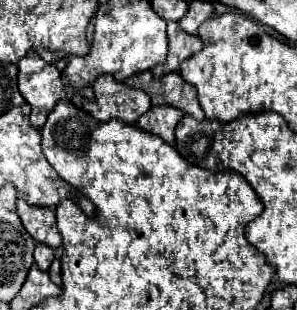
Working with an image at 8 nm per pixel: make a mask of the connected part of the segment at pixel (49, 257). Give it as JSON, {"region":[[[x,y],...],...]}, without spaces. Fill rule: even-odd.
{"region":[[[37,244],[33,256],[35,256],[35,262],[37,262],[37,266],[41,270],[49,270],[49,266],[51,266],[51,262],[55,258],[55,250],[49,248],[49,246],[45,246],[45,244]]]}

